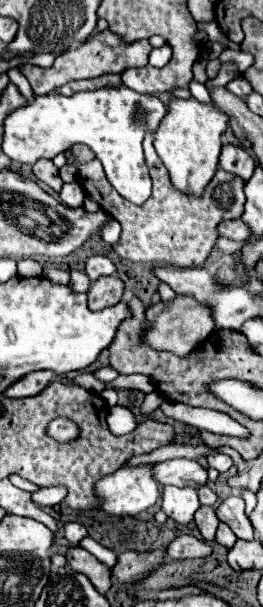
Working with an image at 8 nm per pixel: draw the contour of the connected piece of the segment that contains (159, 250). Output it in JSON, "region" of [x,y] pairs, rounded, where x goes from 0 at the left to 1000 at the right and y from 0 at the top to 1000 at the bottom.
{"region":[[[559,217],[544,231],[551,244],[551,267],[567,273],[567,287],[582,293],[582,320],[574,326],[536,336],[536,339],[460,326],[437,310],[422,310],[414,297],[399,293],[384,267],[361,260],[346,267],[293,267],[270,247],[247,250],[255,270],[293,277],[293,297],[316,306],[323,316],[354,323],[354,329],[399,346],[422,359],[437,359],[468,382],[445,402],[430,402],[430,412],[498,432],[551,432],[551,435],[635,435],[665,442],[719,442],[719,438],[764,438],[787,422],[802,418],[817,395],[833,392],[825,372],[848,362],[901,362],[924,353],[924,336],[932,336],[932,320],[924,306],[932,300],[871,287],[856,280],[825,280],[817,290],[802,293],[802,303],[787,303],[772,323],[726,323],[696,320],[658,310],[643,297],[643,283],[620,273],[612,260],[597,257],[582,244],[582,221]]]}

